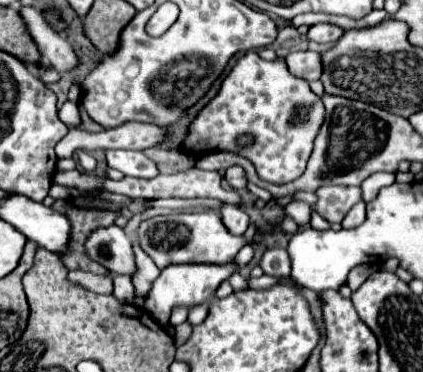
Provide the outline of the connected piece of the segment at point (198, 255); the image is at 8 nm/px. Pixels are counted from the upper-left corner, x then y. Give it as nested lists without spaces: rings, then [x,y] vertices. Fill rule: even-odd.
[[[215,210],[197,214],[155,216],[141,222],[137,236],[139,246],[159,268],[165,268],[169,264],[229,264],[239,248],[245,244],[241,236],[233,236],[227,232],[221,216]]]

